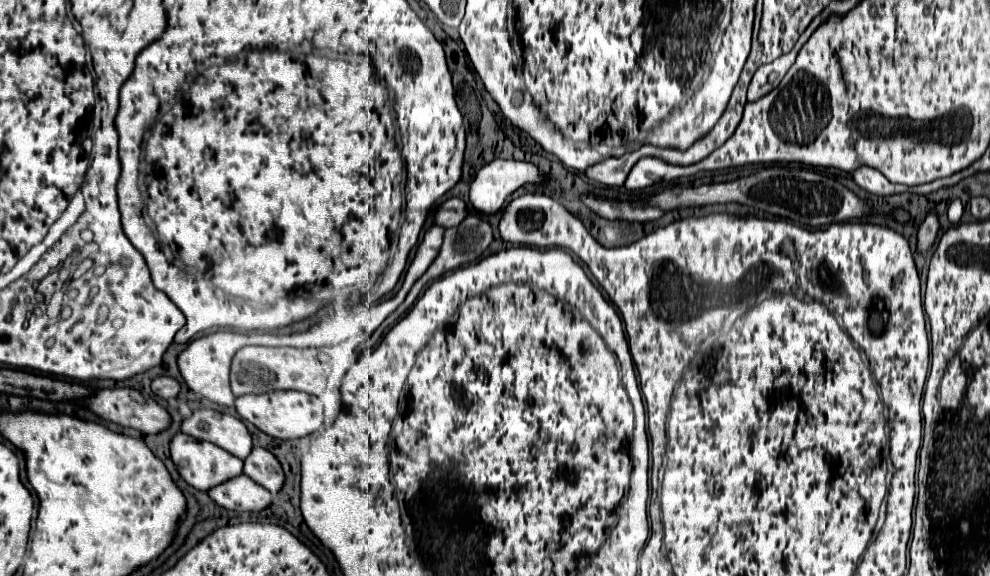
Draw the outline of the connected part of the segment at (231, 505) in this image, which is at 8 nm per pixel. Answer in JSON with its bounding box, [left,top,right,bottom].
[208,474,272,512]

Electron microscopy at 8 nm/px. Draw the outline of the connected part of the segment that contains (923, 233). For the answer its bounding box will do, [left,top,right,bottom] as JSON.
[916,212,940,254]

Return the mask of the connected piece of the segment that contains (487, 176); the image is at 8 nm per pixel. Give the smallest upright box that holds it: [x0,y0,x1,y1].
[470,160,544,214]

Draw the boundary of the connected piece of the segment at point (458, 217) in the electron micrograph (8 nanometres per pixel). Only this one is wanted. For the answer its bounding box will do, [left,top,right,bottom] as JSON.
[434,198,468,228]

